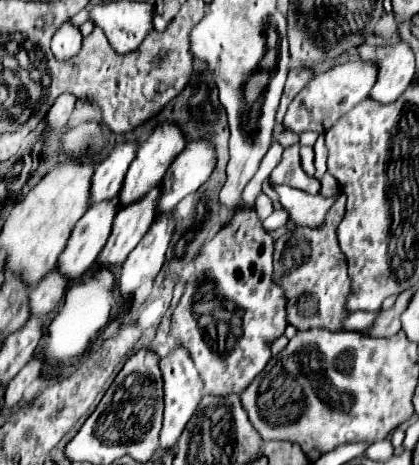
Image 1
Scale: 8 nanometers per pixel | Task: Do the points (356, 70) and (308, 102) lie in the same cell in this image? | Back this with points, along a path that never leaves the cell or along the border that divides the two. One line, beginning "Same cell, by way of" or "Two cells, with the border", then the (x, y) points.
Same cell, by way of (330, 83)

